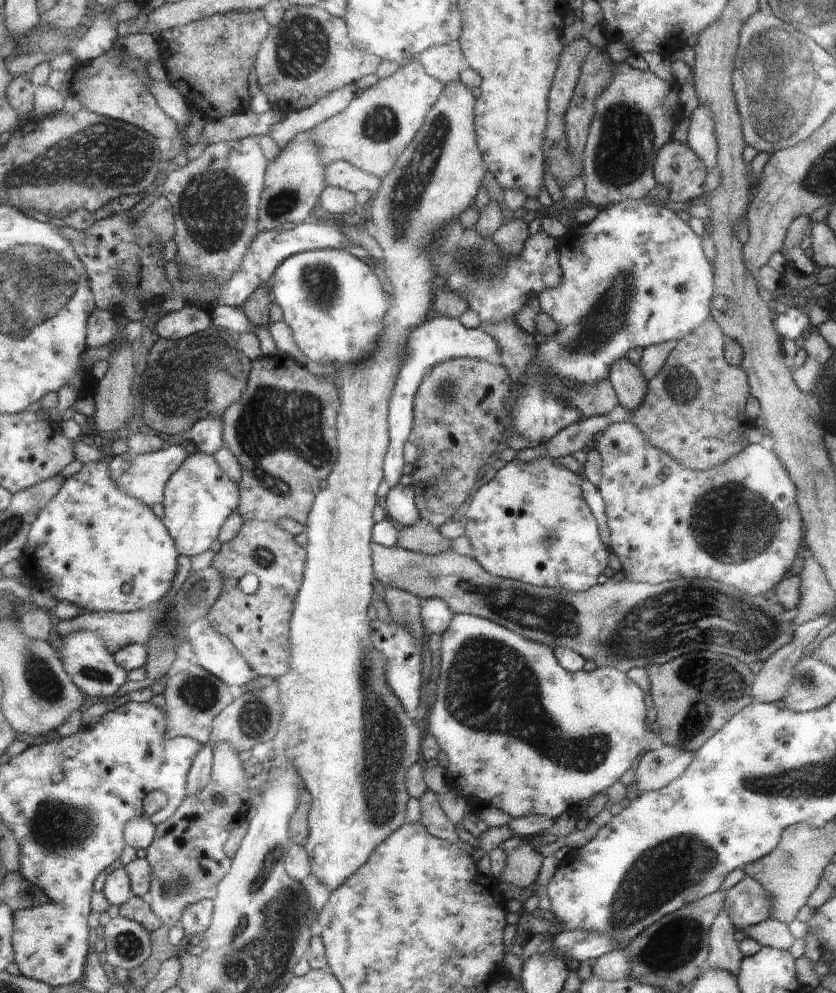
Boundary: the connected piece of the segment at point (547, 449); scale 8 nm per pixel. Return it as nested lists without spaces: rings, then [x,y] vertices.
[[[604,415],[599,417],[590,417],[580,419],[576,424],[570,424],[568,428],[560,430],[550,442],[536,445],[533,448],[520,449],[516,455],[516,459],[527,461],[536,457],[548,457],[558,460],[565,456],[572,455],[586,446],[586,442],[602,432],[612,424],[612,420]]]

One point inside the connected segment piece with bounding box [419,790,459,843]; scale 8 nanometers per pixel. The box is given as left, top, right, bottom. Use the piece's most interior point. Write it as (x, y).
(435, 821)

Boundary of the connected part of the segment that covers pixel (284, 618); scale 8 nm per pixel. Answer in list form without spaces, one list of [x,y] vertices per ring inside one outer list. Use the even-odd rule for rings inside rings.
[[[261,520],[244,521],[238,538],[232,542],[223,544],[222,549],[216,554],[212,567],[224,572],[226,586],[218,600],[215,608],[207,617],[210,622],[233,640],[238,647],[238,652],[244,656],[248,666],[261,676],[274,676],[279,679],[289,671],[290,661],[290,620],[293,618],[293,611],[296,607],[296,598],[300,594],[302,583],[305,580],[306,564],[309,562],[306,547],[302,547],[302,540],[298,536],[292,536],[290,532],[282,530],[278,524]],[[246,574],[255,574],[259,580],[259,586],[255,593],[246,594],[239,587],[240,578]]]

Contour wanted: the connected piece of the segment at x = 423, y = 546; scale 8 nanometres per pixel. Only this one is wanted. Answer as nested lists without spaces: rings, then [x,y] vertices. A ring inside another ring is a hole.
[[[418,518],[412,526],[401,527],[396,547],[415,553],[440,554],[450,549],[450,541],[440,534],[437,522],[428,524]]]

